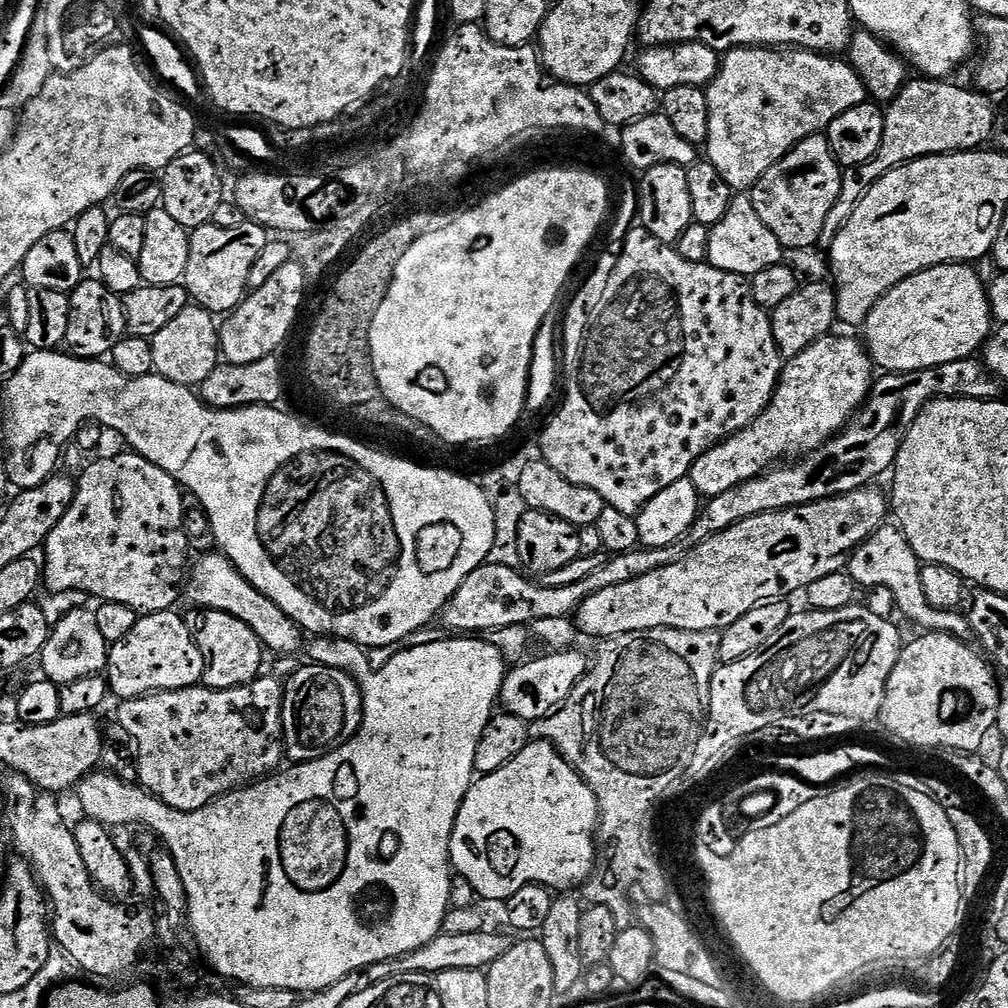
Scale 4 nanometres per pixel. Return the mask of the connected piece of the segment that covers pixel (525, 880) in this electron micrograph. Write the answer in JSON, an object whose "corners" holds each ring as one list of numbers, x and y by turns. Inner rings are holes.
{"corners":[[532,740,524,745,523,750,518,753,510,762,506,762,506,766,502,766,498,770,494,770,488,776,480,776,468,789,466,798,462,802,462,806,456,815,454,822,454,830,452,831,452,851,450,853,450,863,459,875,466,878,473,887,475,895,482,898,485,896,488,900,500,900,506,902,514,894,518,894,518,890,522,890,522,886,530,886,531,884,540,884,549,890,572,890,575,884,580,884,592,876,596,863,596,848,598,849,598,825,600,822,600,807,596,801,596,795,590,790,590,786,580,777,579,772,565,760,560,753,559,747,549,744,546,740]]}

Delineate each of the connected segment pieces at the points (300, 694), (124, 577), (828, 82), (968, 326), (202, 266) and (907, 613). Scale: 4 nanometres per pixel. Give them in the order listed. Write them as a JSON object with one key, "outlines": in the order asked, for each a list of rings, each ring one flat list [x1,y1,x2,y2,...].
{"outlines":[[[311,662,305,665,286,680,282,706,284,756,297,764,321,760,354,736,364,720,360,686,348,673]],[[124,450,121,456,108,456,105,460,94,461,75,481,72,504,66,510,66,514,62,515,61,521,50,530,50,534,44,539,42,545,42,553,44,552,44,560,42,559,43,587,45,589,48,587,52,592,85,592,88,596,97,596,97,601,100,602,118,602,122,606,130,606,138,614,169,611,175,605,172,603,182,596,182,585,185,583,186,569,190,564,190,559,188,560,190,549,185,532,183,495,185,496,185,493,174,477,166,474,166,470,154,466,154,462,150,462,137,452]],[[733,48,723,53,718,74,706,91,710,106,706,160,736,194,752,189,795,144,823,133,838,114,869,99,862,78,847,59,771,48]],[[968,262,939,264,906,278,883,296,862,325,863,343,877,369,884,368,880,370,885,373,917,372,946,362,967,360,983,349,994,331,994,317,985,285,980,285,980,276,972,268,975,267]],[[245,222,242,226,233,226,230,230,213,223,191,229,188,238,190,258,186,262,186,274,182,281,189,297,199,307,213,314,233,312,244,301,249,291,250,270,258,254,262,254,262,246,266,246,269,239,269,229,251,222]],[[885,526,878,529,863,544,858,545,856,551,849,555,846,571,861,589,885,588,886,591,892,592,892,600,900,607,901,614,906,619,913,620,920,630,948,632,951,636,967,637,968,622,959,611,934,610,930,602,926,602,926,594,922,594,921,563,899,527]]]}

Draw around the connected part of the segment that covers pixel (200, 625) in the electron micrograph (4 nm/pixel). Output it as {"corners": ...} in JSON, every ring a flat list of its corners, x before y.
{"corners":[[200,610,197,613,196,621,193,619,190,627,204,659,203,687,237,688,261,675,260,663,266,657,266,652,254,630,246,626,246,622,215,610]]}

